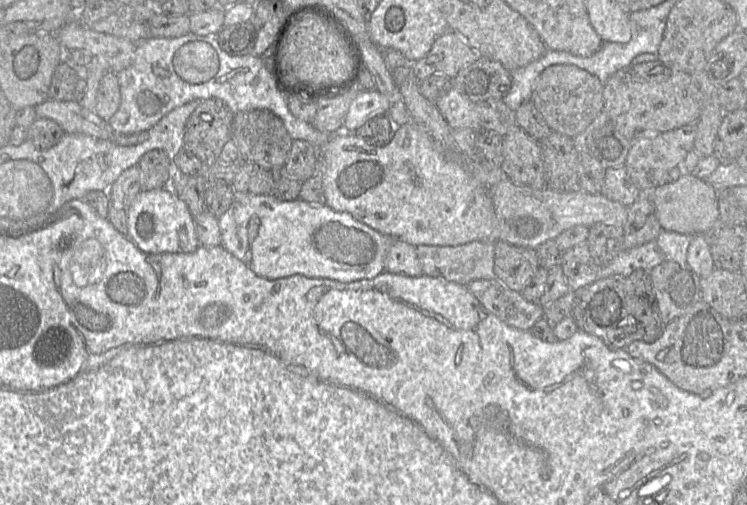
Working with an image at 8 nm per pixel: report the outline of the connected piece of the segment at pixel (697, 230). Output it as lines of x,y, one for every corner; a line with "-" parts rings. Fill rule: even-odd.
685,172
678,180
657,187
648,196
662,230
696,236
706,234
719,222
718,191
691,173

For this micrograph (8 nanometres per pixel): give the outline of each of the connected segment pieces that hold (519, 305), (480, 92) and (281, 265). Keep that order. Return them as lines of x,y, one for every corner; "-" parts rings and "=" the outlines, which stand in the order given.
479,279
466,287
487,311
509,326
529,330
543,317
544,310
538,302
527,301
498,279
=
485,57
465,66
450,79
450,86
474,103
502,100
511,85
511,72
500,62
=
234,191
232,204
217,220
221,246
266,279
296,274
345,283
371,279
385,271
386,255
396,240
326,204
282,201
272,194

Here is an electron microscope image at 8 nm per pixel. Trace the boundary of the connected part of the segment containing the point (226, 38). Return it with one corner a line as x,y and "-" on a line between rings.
251,21
223,26
216,33
219,46
231,55
245,55
252,53
257,40
257,31

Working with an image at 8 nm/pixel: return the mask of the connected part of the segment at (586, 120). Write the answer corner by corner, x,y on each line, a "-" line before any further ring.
571,64
547,67
533,84
531,102
542,115
552,132
572,139
582,133
603,111
604,84
587,72

